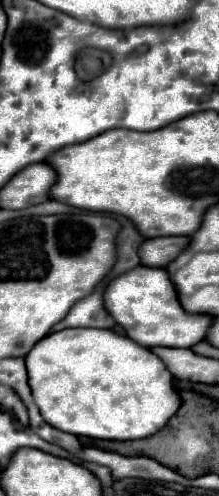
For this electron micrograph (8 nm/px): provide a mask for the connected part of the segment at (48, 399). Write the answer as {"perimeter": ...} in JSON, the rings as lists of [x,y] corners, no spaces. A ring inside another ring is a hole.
{"perimeter":[[[65,328],[51,332],[31,348],[31,352],[25,356],[25,364],[33,402],[39,406],[43,420],[53,428],[61,432],[73,432],[75,436],[101,440],[147,438],[161,430],[181,406],[181,400],[171,382],[173,376],[165,364],[161,364],[161,360],[157,360],[151,350],[135,344],[127,336],[115,334],[113,330]]]}

